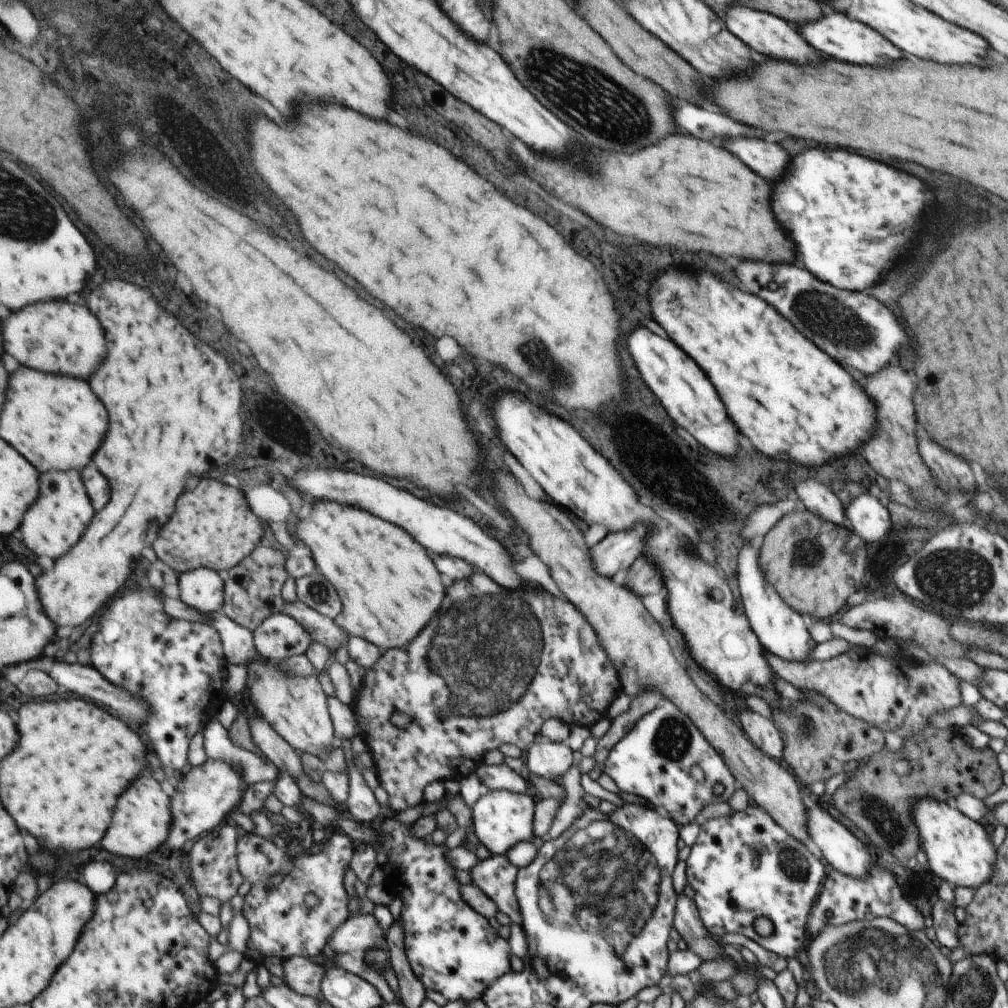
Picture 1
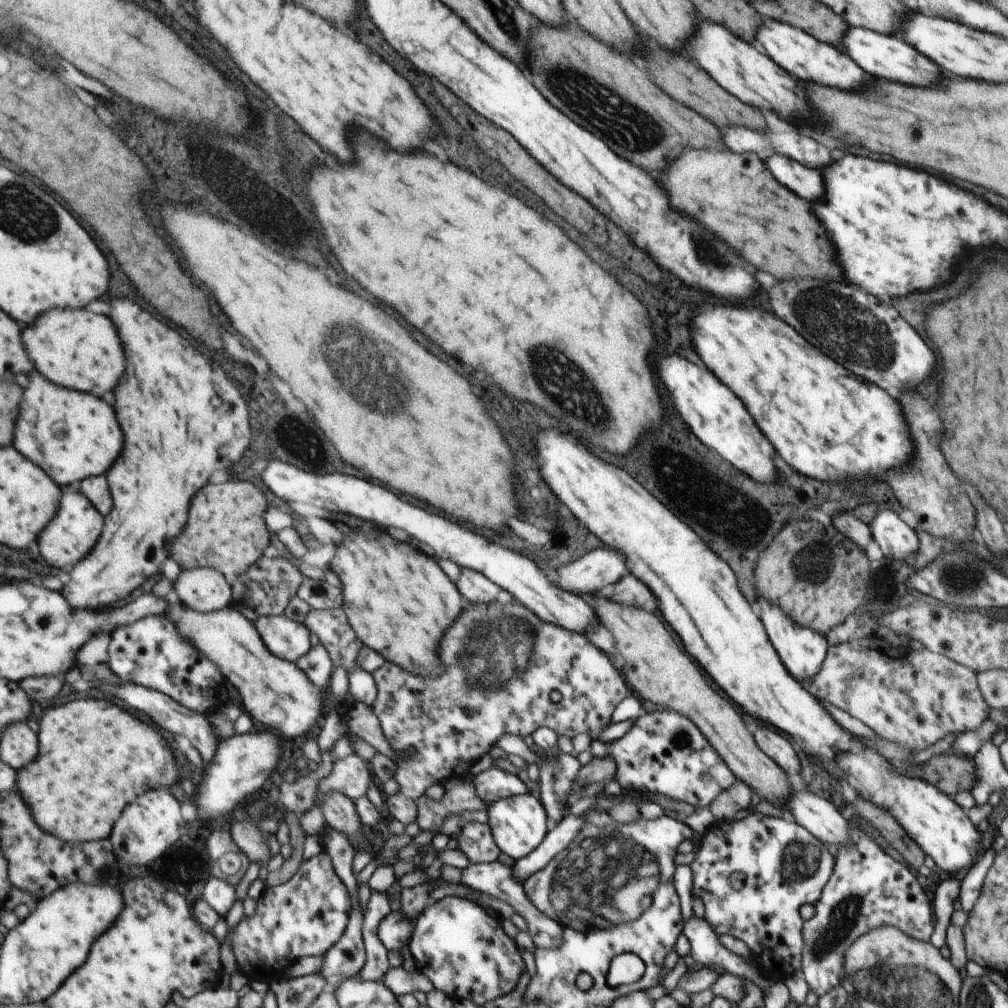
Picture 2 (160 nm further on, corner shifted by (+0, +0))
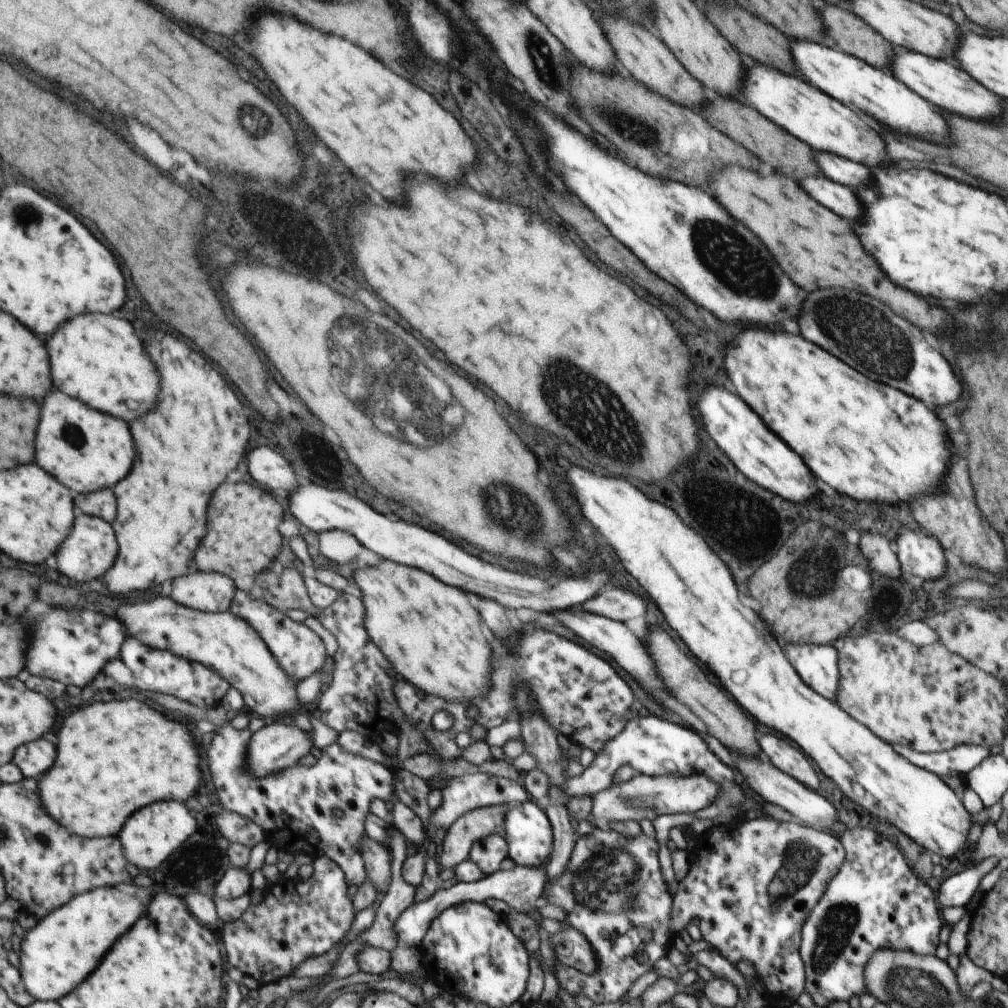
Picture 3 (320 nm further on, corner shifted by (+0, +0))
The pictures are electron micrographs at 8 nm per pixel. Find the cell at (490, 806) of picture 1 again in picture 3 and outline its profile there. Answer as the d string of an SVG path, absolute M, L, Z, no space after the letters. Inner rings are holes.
M523 801L511 806L504 816L504 839L509 847L509 858L515 865L539 867L551 854L551 827L545 814Z

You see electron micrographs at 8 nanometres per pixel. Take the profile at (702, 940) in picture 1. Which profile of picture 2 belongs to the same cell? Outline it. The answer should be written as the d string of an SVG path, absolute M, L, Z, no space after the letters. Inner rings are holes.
M691 916L683 923L682 934L690 944L690 956L695 963L705 967L720 966L725 969L725 973L754 982L763 992L767 992L767 988L771 986L771 982L761 976L756 964L751 967L743 962L743 958L723 948L717 941L717 935L703 918Z

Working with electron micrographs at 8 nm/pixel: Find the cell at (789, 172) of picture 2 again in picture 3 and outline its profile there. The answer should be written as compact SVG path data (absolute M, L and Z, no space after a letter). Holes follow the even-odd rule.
M813 176L813 178L803 178L801 188L805 188L805 192L813 196L813 200L825 204L825 208L829 208L831 212L837 212L837 216L845 216L845 220L849 222L855 222L863 214L857 196L847 186L835 184L827 178Z

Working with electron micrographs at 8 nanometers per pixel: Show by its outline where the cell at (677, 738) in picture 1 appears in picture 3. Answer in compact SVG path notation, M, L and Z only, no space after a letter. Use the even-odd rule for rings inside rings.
M633 714L629 717L628 724L619 735L605 743L605 746L594 755L594 761L587 768L584 768L580 775L568 778L564 785L561 785L563 794L567 800L579 797L591 797L599 791L603 791L609 785L616 771L621 766L629 765L635 775L705 775L710 781L716 782L719 786L725 780L733 778L733 772L723 766L705 746L705 742L695 734L695 730L687 730L681 726L675 726L667 720Z

